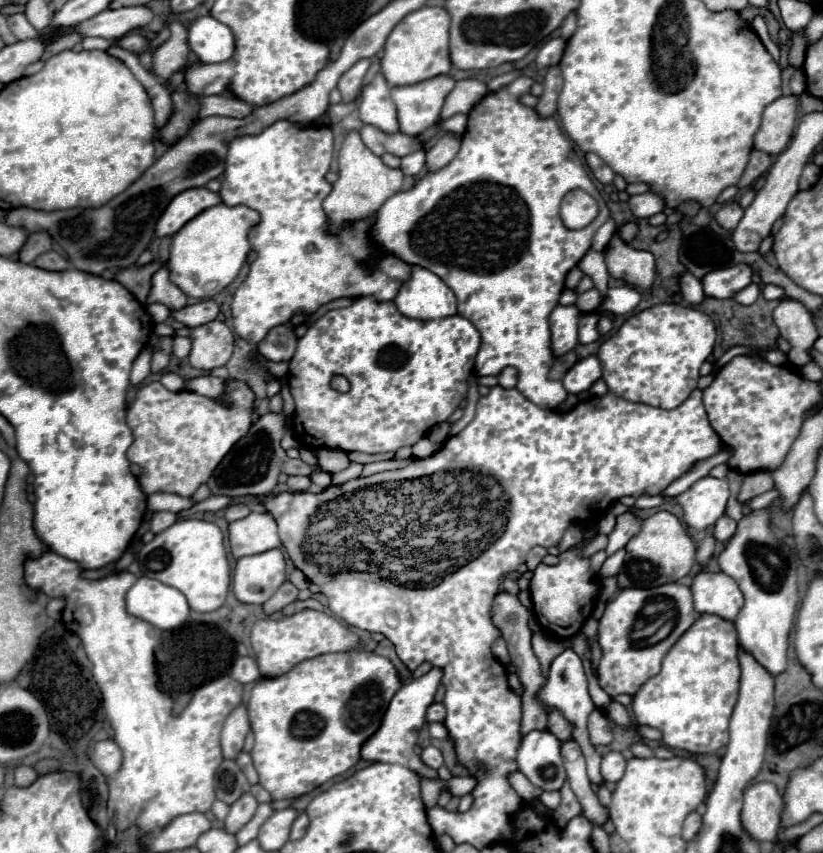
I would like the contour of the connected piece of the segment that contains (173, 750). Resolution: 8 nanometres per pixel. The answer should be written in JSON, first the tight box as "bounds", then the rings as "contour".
{"bounds":[25,551,243,835],"contour":[[[45,551],[39,559],[27,557],[25,563],[25,583],[47,597],[63,599],[65,607],[63,619],[73,625],[75,635],[81,639],[87,659],[93,663],[93,679],[97,681],[103,695],[103,709],[113,727],[113,739],[123,751],[123,765],[119,773],[109,781],[109,819],[113,831],[125,829],[129,825],[137,825],[145,835],[155,829],[163,829],[173,817],[193,813],[193,811],[209,811],[215,801],[215,771],[223,761],[223,753],[219,747],[219,733],[227,715],[241,703],[243,685],[235,683],[229,675],[223,675],[203,687],[197,689],[197,697],[185,707],[185,711],[177,717],[171,715],[171,697],[157,689],[155,677],[155,645],[159,641],[161,631],[147,621],[141,621],[127,613],[125,609],[125,593],[137,581],[137,577],[129,571],[117,571],[113,575],[101,579],[85,579],[81,577],[83,567],[71,559],[55,555],[53,551]]]}

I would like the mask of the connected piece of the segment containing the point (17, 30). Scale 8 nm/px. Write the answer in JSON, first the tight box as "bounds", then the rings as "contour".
{"bounds":[7,15,39,41],"contour":[[[11,15],[11,17],[7,17],[7,21],[9,21],[9,27],[11,27],[11,31],[13,31],[13,35],[19,39],[19,41],[25,41],[25,39],[35,39],[39,33],[37,33],[37,29],[27,21],[27,17],[25,15]]]}

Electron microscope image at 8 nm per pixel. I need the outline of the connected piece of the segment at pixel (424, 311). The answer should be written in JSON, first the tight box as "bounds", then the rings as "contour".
{"bounds":[393,267,457,319],"contour":[[[423,267],[411,269],[411,279],[403,283],[393,301],[397,309],[411,319],[445,319],[457,313],[453,291],[435,273]]]}

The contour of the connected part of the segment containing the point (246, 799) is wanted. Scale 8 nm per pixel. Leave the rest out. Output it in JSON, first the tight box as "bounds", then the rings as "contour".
{"bounds":[223,793,259,835],"contour":[[[251,793],[239,797],[239,799],[231,805],[231,811],[229,811],[227,819],[223,821],[223,823],[225,823],[225,831],[235,835],[241,827],[245,827],[245,825],[253,819],[253,815],[255,815],[255,811],[257,811],[257,805],[259,805],[259,803],[257,803],[257,799],[255,799]]]}

